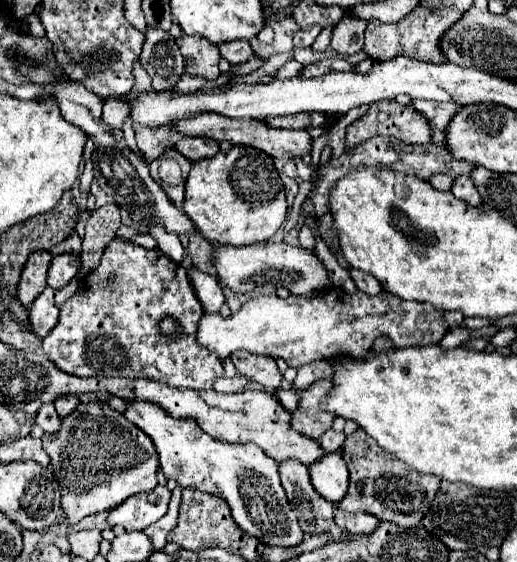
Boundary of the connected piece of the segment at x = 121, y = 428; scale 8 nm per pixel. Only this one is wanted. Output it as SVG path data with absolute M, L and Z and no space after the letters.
M102 402L80 404L72 416L62 420L60 432L44 434L42 442L44 442L44 450L52 458L56 480L60 480L62 508L70 524L76 524L90 514L112 510L128 496L138 492L150 492L158 484L156 480L158 452L152 440L144 432L140 432L140 428L136 428L132 422L128 422L124 414L112 410L108 404L102 404Z

